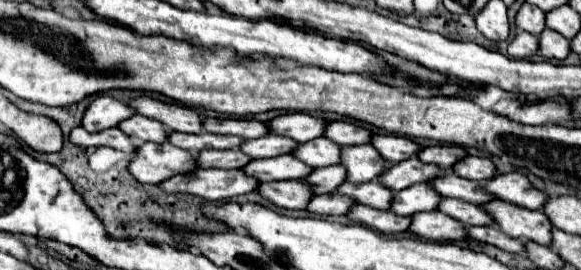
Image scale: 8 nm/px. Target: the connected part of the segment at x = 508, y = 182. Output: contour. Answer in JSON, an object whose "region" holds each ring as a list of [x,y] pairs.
{"region":[[[510,172],[510,174],[498,174],[496,178],[490,178],[484,188],[492,194],[496,194],[500,200],[508,200],[512,204],[530,208],[530,210],[540,210],[544,208],[548,194],[534,188],[530,180],[520,174],[520,172]]]}

